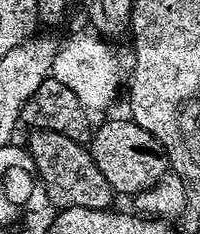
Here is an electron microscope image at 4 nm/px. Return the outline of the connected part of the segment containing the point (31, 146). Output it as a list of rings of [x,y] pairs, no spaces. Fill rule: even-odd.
[[[33,130],[27,149],[33,161],[33,170],[41,187],[47,192],[49,202],[58,211],[67,208],[95,208],[98,212],[110,209],[112,197],[107,196],[103,174],[95,168],[88,149],[76,138],[65,138],[50,130]]]

